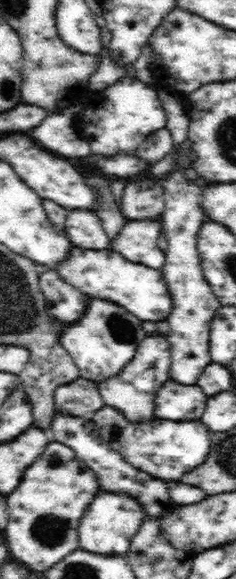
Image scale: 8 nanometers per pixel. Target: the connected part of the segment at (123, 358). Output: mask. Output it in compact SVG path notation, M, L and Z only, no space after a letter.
M92 297L88 300L83 315L72 326L60 333L60 343L66 349L74 364L77 365L80 377L96 383L117 377L136 352L136 346L150 334L142 330L142 320L134 314L114 304L113 301Z

